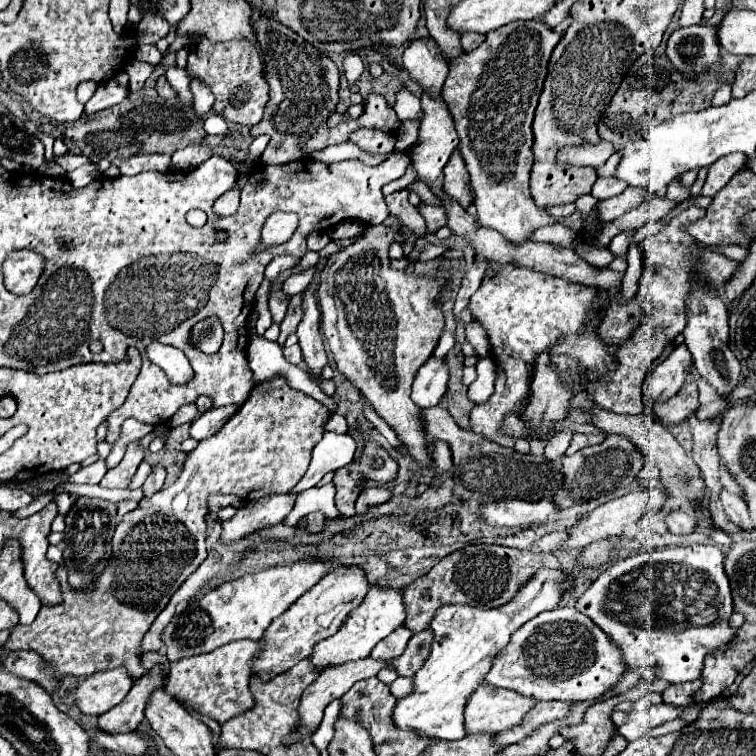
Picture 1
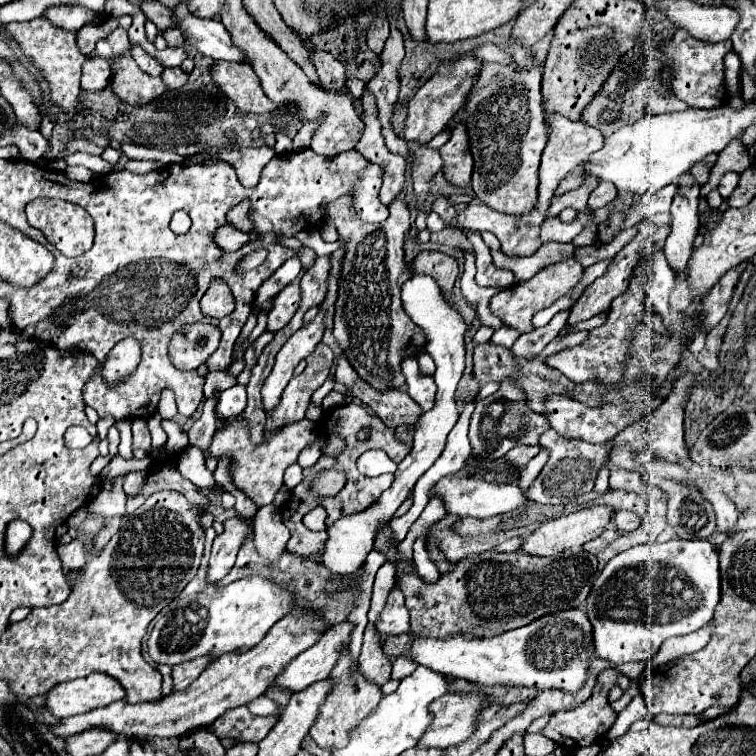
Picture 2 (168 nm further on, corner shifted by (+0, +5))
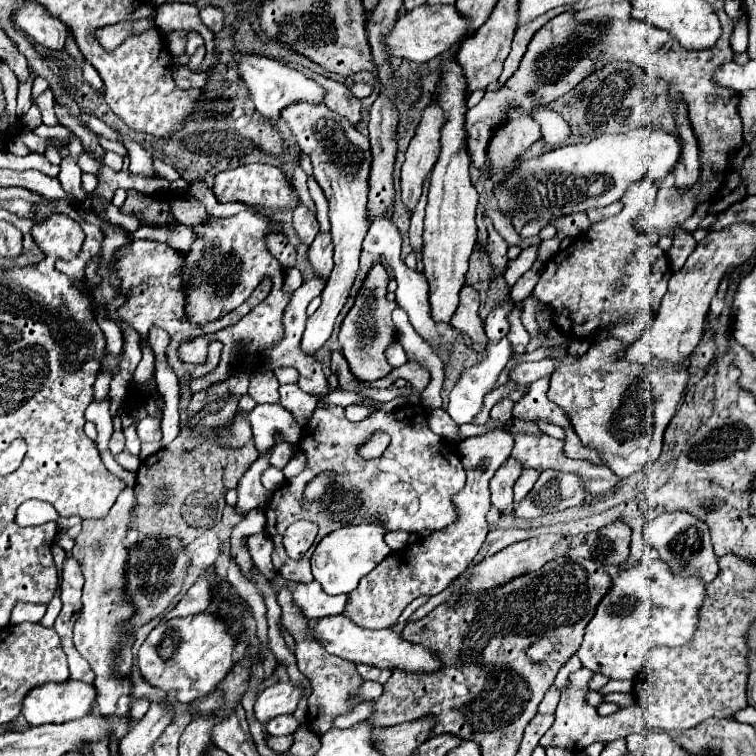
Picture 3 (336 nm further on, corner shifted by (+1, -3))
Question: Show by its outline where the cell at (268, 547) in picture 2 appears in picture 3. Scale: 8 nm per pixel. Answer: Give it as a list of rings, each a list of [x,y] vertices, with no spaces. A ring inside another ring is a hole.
[[[288,589],[278,591],[278,603],[282,605],[282,623],[290,629],[290,633],[296,639],[296,661],[298,661],[298,669],[302,675],[308,677],[312,693],[308,697],[308,719],[312,725],[316,725],[316,729],[320,729],[320,735],[324,735],[324,731],[332,729],[332,721],[342,715],[348,713],[354,703],[350,701],[350,695],[360,687],[360,673],[356,671],[356,665],[352,661],[344,661],[340,657],[334,657],[330,653],[326,653],[326,649],[320,645],[320,641],[316,641],[312,637],[312,633],[308,633],[308,629],[304,629],[304,621],[306,615],[302,615],[294,605],[292,605],[292,595]]]

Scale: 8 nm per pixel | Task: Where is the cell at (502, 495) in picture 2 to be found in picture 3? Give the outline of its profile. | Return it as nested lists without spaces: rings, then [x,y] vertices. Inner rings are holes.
[[[318,401],[306,431],[302,431],[298,447],[306,455],[306,469],[296,477],[286,479],[284,485],[270,495],[266,505],[266,533],[274,543],[272,563],[274,569],[290,581],[306,583],[310,561],[310,551],[300,561],[284,557],[286,553],[282,551],[282,533],[292,521],[308,519],[316,523],[316,541],[344,525],[380,523],[384,525],[386,533],[398,529],[406,533],[420,533],[424,529],[438,531],[456,521],[456,507],[452,505],[450,497],[458,493],[466,483],[460,453],[458,447],[454,451],[452,443],[444,441],[444,437],[436,437],[430,431],[428,415],[420,407],[406,405],[390,413],[376,411],[360,423],[350,423],[344,415],[344,407]],[[376,431],[388,433],[390,445],[382,457],[366,461],[358,455],[356,449],[364,445]],[[322,471],[334,471],[338,487],[348,493],[328,493],[320,501],[304,499],[306,485]]]

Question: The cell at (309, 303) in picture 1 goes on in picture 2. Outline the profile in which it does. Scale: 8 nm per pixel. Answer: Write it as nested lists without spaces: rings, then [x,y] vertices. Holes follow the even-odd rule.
[[[325,343],[317,345],[317,349],[305,359],[307,361],[305,371],[289,381],[289,385],[283,391],[281,403],[277,405],[277,409],[273,409],[267,415],[267,427],[265,427],[267,433],[297,419],[303,419],[311,395],[329,377],[334,358],[332,349],[329,349]]]

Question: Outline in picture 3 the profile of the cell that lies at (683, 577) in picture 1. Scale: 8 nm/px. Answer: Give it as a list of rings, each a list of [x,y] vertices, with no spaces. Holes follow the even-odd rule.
[[[656,559],[652,565],[636,565],[628,571],[624,571],[608,591],[608,595],[600,601],[596,615],[586,625],[582,647],[578,649],[578,657],[584,667],[588,667],[594,673],[604,673],[610,679],[634,679],[640,669],[644,667],[644,657],[648,657],[648,651],[658,645],[678,647],[686,645],[694,633],[696,627],[696,609],[700,607],[700,601],[704,599],[704,583],[690,579],[690,577],[676,577],[674,573],[668,573],[668,565],[664,565],[660,559]]]

